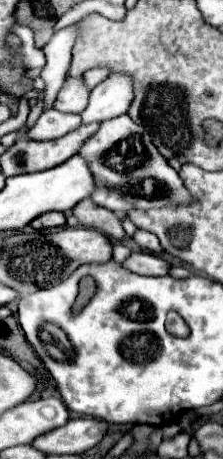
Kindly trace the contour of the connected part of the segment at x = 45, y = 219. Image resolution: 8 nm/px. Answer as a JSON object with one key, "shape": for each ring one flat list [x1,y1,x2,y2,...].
{"shape":[[50,211,50,213,44,213,40,217,36,217,32,223,30,223,34,229,48,229,48,227,62,227,66,225,66,217,64,213,60,211]]}

